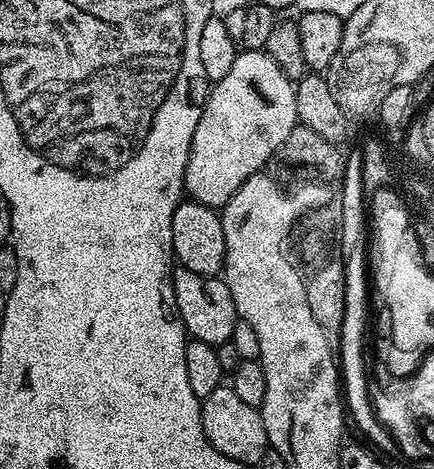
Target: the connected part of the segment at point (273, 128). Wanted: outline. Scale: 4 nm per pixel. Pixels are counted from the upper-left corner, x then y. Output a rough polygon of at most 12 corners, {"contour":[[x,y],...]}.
{"contour":[[242,49],[210,89],[184,193],[223,208],[298,124],[294,79]]}

